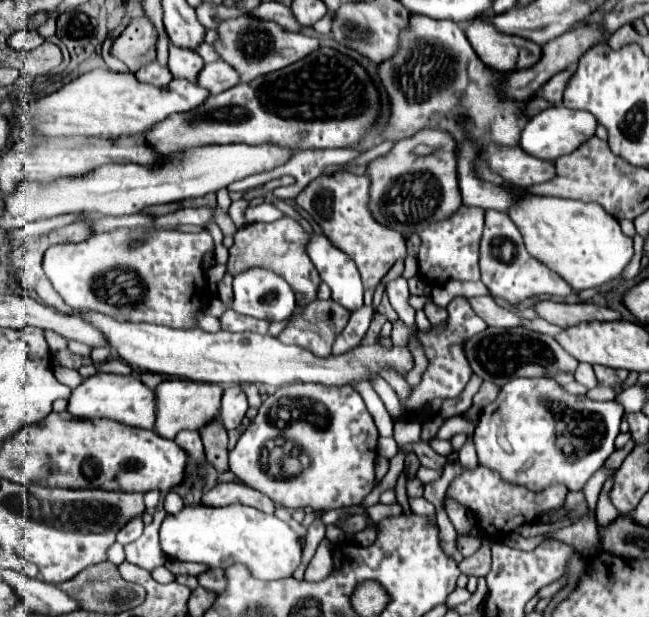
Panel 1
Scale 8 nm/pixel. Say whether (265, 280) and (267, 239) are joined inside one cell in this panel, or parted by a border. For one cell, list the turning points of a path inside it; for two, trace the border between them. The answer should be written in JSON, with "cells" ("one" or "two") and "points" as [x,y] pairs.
{"cells":"two","points":[[234,277],[250,268],[270,269],[274,274],[284,278],[290,285],[295,294],[297,306]]}

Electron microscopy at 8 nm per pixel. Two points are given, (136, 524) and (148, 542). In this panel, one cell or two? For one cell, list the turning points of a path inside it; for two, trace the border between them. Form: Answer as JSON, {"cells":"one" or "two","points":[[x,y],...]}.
{"cells":"two","points":[[123,545],[135,542],[138,538],[140,538],[140,536],[143,534],[143,529],[145,528],[145,525]]}

